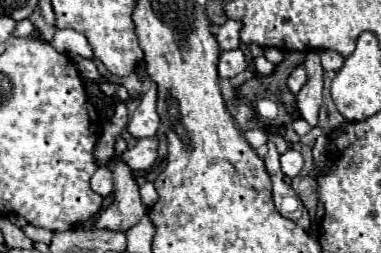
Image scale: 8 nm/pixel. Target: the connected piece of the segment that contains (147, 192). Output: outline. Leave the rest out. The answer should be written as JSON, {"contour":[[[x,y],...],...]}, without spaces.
{"contour":[[[153,183],[141,185],[141,199],[143,199],[143,205],[147,205],[147,207],[151,207],[157,201],[157,191],[155,191]]]}

